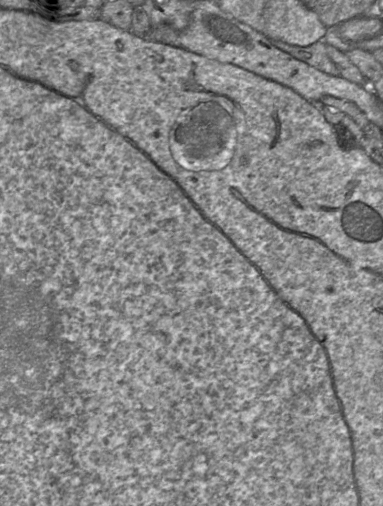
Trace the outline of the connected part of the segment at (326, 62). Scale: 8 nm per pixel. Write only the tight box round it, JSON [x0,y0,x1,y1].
[269,39,340,76]

